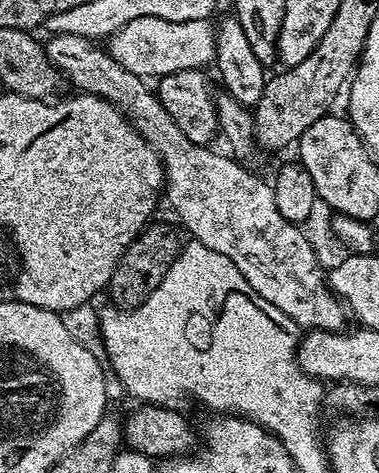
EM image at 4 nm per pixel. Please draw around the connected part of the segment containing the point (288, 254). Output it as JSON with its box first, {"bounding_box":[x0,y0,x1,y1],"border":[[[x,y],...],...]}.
{"bounding_box":[44,34,348,331],"border":[[[51,34],[49,38],[50,40],[45,40],[44,43],[48,61],[50,61],[54,67],[57,67],[69,82],[71,79],[71,81],[78,86],[75,88],[77,88],[79,92],[87,95],[98,95],[101,99],[109,101],[113,107],[119,107],[123,115],[130,120],[131,125],[144,136],[148,141],[148,145],[152,145],[154,147],[154,152],[162,158],[162,167],[166,171],[166,185],[164,188],[165,202],[166,199],[170,202],[170,207],[174,210],[175,217],[179,219],[177,222],[181,224],[184,231],[184,226],[186,226],[186,231],[190,234],[189,238],[193,240],[193,242],[199,243],[200,245],[208,245],[208,249],[216,249],[216,253],[224,253],[224,257],[228,257],[228,261],[232,261],[232,265],[236,265],[236,269],[240,269],[240,273],[244,274],[245,280],[252,286],[252,289],[260,294],[260,297],[264,300],[275,305],[282,313],[287,313],[288,317],[290,317],[300,329],[306,331],[339,331],[345,326],[344,321],[348,319],[345,304],[342,303],[341,299],[330,289],[327,272],[324,267],[322,269],[321,265],[318,264],[318,259],[314,256],[314,247],[306,240],[306,235],[302,232],[303,228],[299,226],[299,224],[285,219],[284,216],[280,214],[280,209],[276,209],[274,188],[267,180],[265,183],[264,180],[257,179],[257,177],[250,172],[253,170],[251,170],[249,166],[239,163],[237,159],[231,157],[229,154],[223,153],[223,155],[221,155],[218,151],[210,151],[214,149],[211,149],[209,146],[188,141],[188,137],[184,137],[184,129],[180,129],[180,125],[176,125],[176,121],[172,121],[172,117],[168,117],[168,109],[164,109],[164,105],[160,105],[160,101],[158,100],[157,94],[152,90],[151,84],[149,87],[149,85],[146,84],[149,82],[147,82],[143,76],[132,73],[128,69],[124,69],[124,65],[120,65],[120,61],[116,61],[111,57],[109,50],[102,48],[101,51],[101,49],[98,48],[101,46],[95,45],[91,40],[80,37],[79,35]]]}

